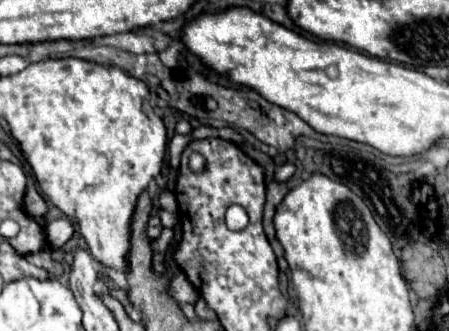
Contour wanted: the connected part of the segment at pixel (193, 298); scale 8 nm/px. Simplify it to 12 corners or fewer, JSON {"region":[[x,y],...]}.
{"region":[[183,272],[171,280],[169,292],[179,304],[197,302],[197,288]]}

